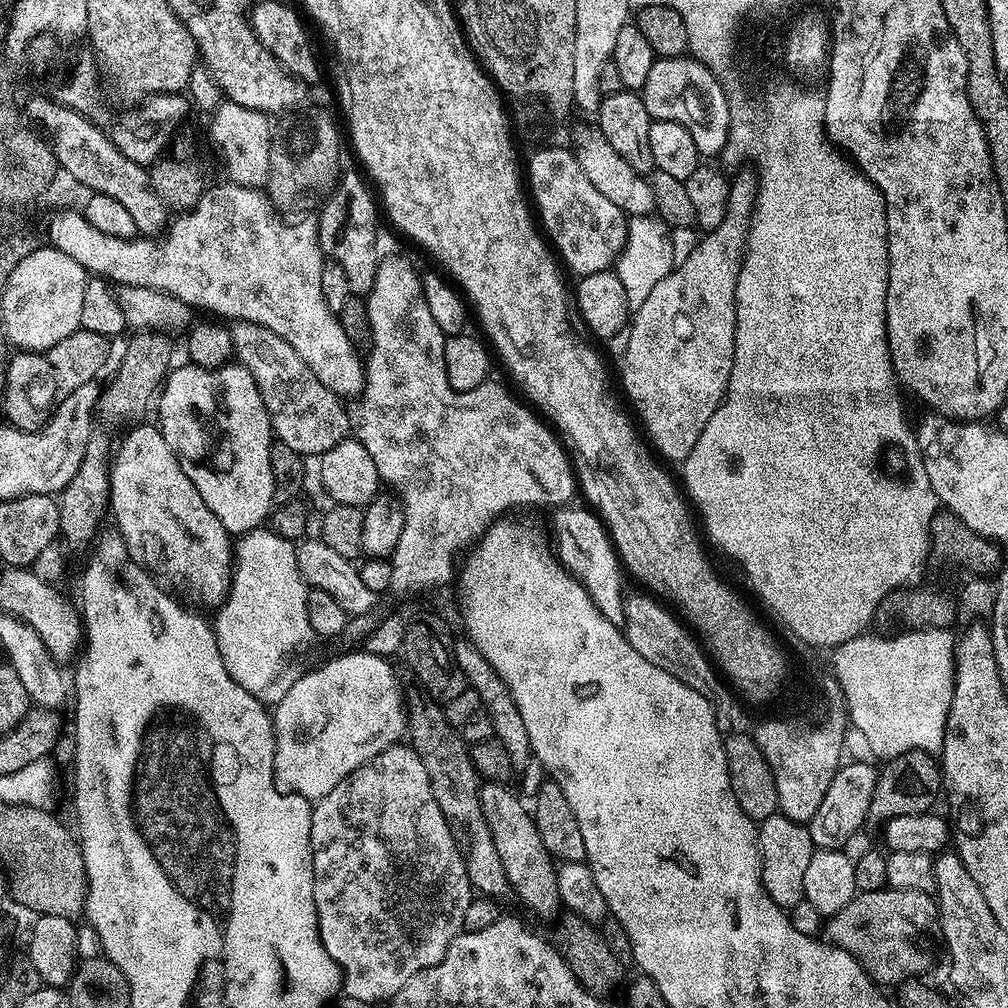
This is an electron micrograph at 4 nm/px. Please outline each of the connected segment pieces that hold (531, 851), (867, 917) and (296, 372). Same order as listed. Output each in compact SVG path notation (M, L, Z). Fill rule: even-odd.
M484 782L480 785L480 805L486 818L486 826L490 826L490 834L494 838L494 850L498 850L498 858L502 858L502 866L506 870L511 891L540 920L548 920L561 911L558 894L557 863L546 850L542 838L536 829L533 813L508 789L504 782Z
M896 888L878 892L857 891L856 897L846 907L827 917L826 936L828 932L827 939L831 943L849 952L864 967L869 980L880 986L899 986L905 980L923 977L923 972L935 962L936 955L942 952L939 916L937 901L927 892Z
M237 320L231 325L234 356L254 378L262 394L262 402L268 411L271 431L276 431L275 439L290 446L298 455L305 458L319 458L334 446L349 439L350 425L348 408L341 397L335 396L298 358L294 346L286 342L274 330L266 330L252 322Z

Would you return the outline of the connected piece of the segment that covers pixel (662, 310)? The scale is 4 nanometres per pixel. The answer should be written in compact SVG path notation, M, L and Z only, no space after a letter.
M755 171L740 172L735 177L731 177L728 185L728 201L726 202L726 216L722 218L722 223L714 230L704 232L701 240L689 250L683 253L682 259L673 267L670 274L666 274L666 278L662 278L662 282L658 282L658 286L654 286L654 290L644 292L642 299L639 301L640 309L635 309L634 315L630 320L630 327L627 329L628 341L626 342L626 350L622 354L624 360L620 364L620 376L624 379L624 392L628 395L630 403L636 407L636 412L640 415L640 420L644 423L644 428L648 431L647 439L652 439L651 447L657 453L661 452L668 460L676 460L683 462L688 457L690 450L694 450L694 442L698 442L698 434L702 434L702 430L706 430L706 422L710 422L710 418L714 414L714 410L718 410L718 406L728 395L728 383L730 382L730 374L734 366L734 330L736 329L736 287L738 286L738 274L742 270L742 262L744 261L744 251L748 248L748 227L752 221L752 207L756 205L756 181L758 179Z

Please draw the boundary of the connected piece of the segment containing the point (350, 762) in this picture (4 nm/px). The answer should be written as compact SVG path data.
M367 651L348 652L309 672L307 669L296 679L294 686L286 690L286 698L274 706L272 725L276 735L276 749L272 773L278 791L293 792L309 802L320 800L330 794L330 790L334 790L342 778L358 770L358 766L370 762L391 744L399 744L405 739L408 730L405 693L402 688L400 692L395 672L384 661L387 659L375 651Z

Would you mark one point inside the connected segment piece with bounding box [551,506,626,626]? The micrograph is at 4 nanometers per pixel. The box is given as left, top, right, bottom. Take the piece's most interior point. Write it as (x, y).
(583, 546)

